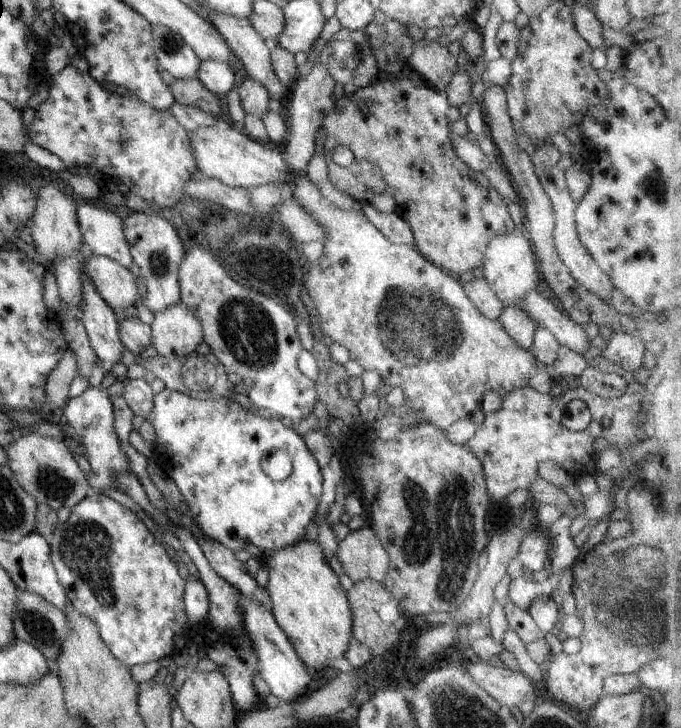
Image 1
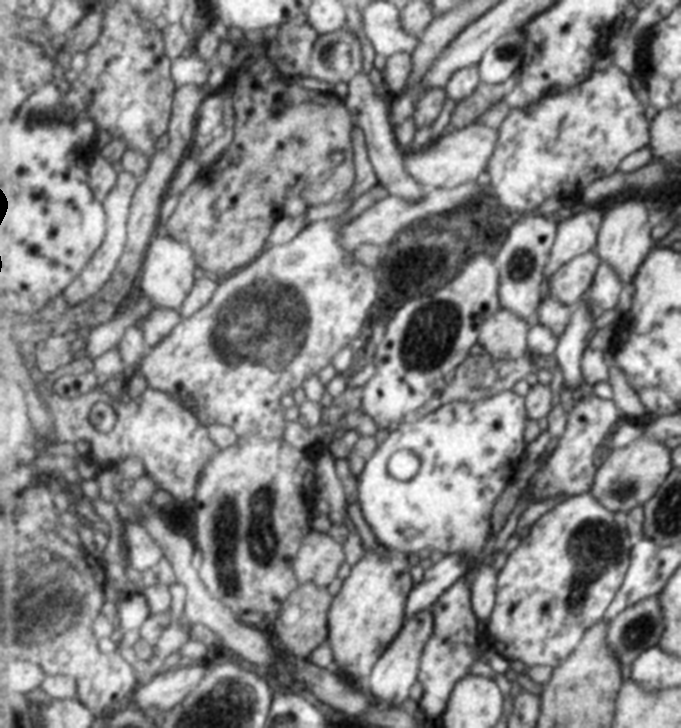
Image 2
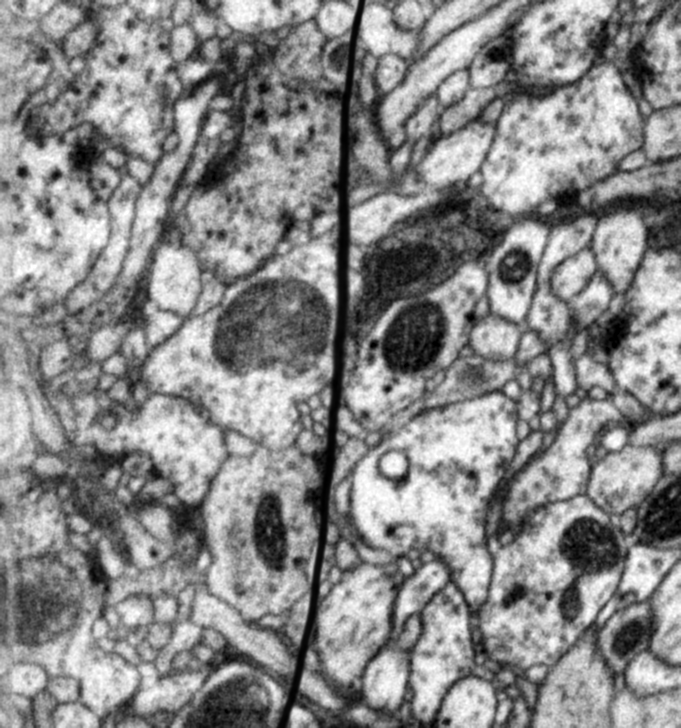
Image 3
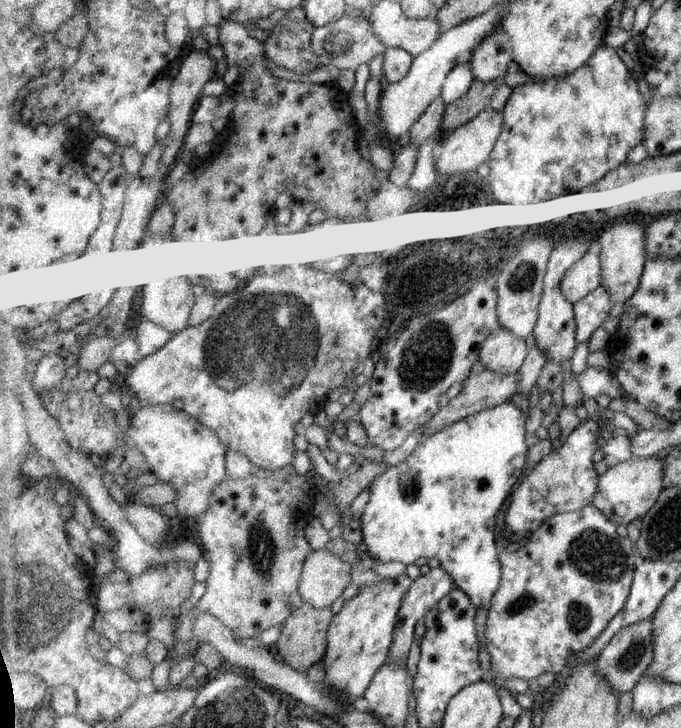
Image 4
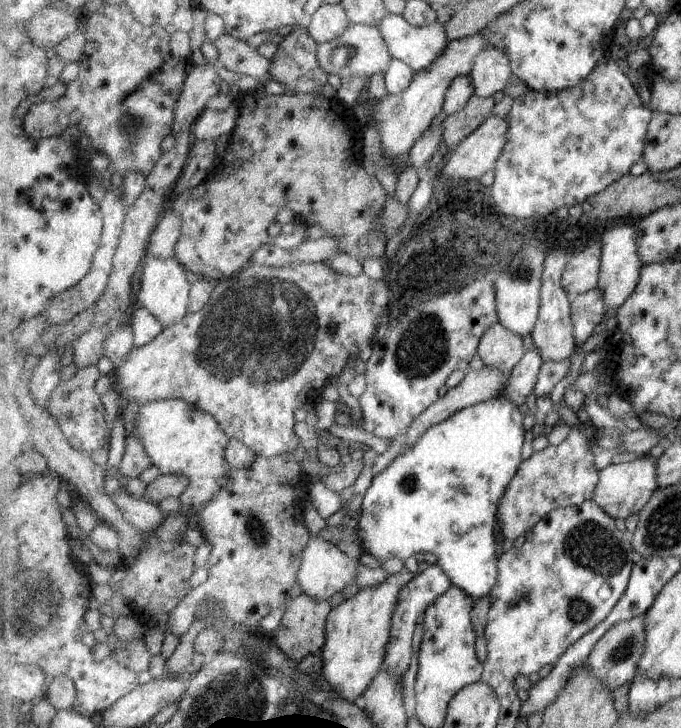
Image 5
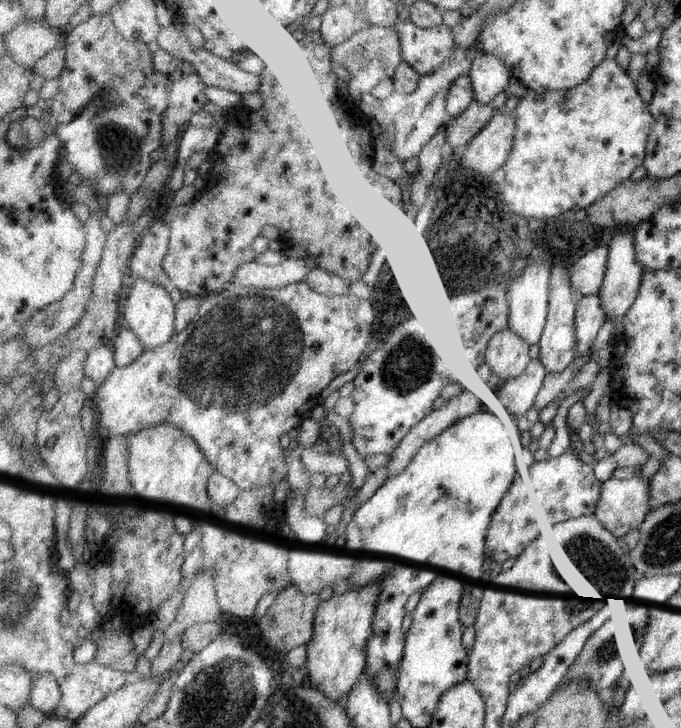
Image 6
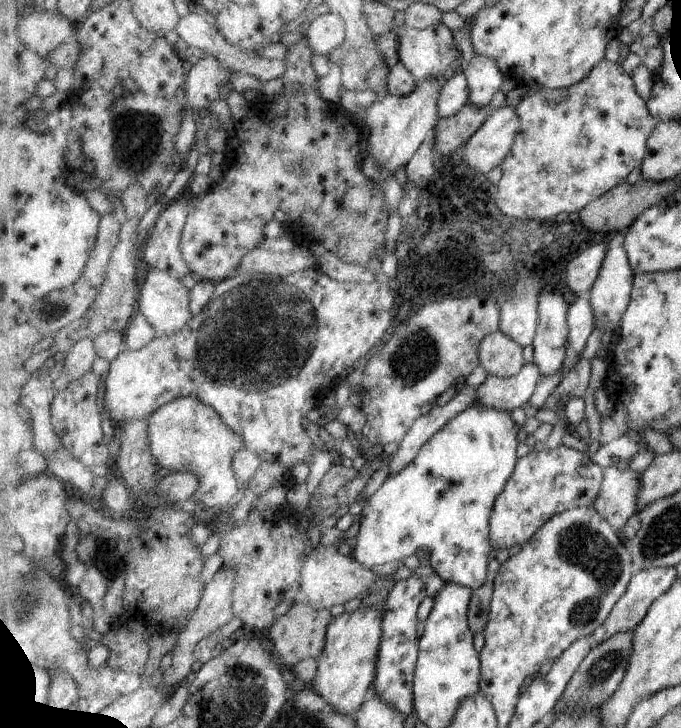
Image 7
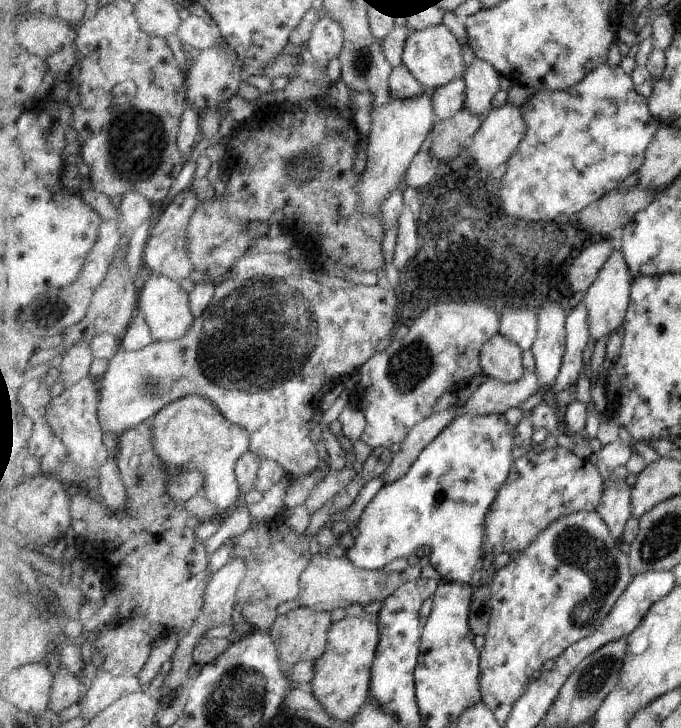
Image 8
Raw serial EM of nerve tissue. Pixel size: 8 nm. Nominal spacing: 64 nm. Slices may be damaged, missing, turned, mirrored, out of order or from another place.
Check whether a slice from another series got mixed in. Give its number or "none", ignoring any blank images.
none

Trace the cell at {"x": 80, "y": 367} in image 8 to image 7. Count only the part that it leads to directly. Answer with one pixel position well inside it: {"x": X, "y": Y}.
{"x": 80, "y": 359}

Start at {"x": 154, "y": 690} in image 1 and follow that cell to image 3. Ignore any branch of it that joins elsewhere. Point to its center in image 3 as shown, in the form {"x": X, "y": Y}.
{"x": 522, "y": 718}

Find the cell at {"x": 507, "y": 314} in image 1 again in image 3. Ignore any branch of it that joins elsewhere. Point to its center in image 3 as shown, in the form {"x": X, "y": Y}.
{"x": 163, "y": 325}

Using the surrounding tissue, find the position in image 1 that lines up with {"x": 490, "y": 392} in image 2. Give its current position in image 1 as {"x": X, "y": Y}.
{"x": 190, "y": 392}

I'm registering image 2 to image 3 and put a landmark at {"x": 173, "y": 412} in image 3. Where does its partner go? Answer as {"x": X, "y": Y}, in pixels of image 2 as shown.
{"x": 166, "y": 411}

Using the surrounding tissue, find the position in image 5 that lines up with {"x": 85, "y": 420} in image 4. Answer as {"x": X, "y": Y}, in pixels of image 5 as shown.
{"x": 85, "y": 418}

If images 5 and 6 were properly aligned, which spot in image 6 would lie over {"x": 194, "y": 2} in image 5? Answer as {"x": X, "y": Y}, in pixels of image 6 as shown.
{"x": 176, "y": 16}

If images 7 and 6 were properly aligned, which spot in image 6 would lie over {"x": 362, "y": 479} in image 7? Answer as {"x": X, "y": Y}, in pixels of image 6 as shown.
{"x": 349, "y": 499}

